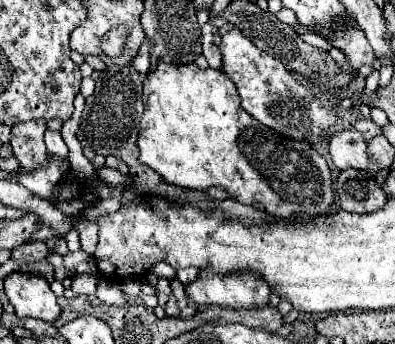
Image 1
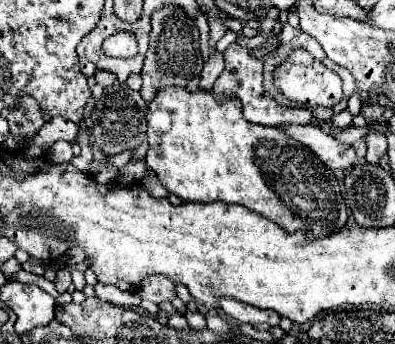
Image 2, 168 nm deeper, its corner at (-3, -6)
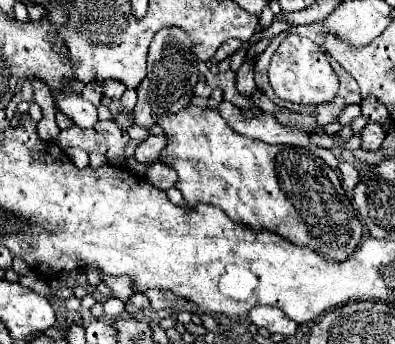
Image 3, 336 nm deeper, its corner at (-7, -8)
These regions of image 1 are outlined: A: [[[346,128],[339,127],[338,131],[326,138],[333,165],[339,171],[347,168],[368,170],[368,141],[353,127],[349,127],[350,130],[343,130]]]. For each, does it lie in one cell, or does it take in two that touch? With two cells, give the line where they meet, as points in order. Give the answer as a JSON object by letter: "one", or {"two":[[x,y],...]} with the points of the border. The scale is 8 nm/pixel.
{"A":"one"}

